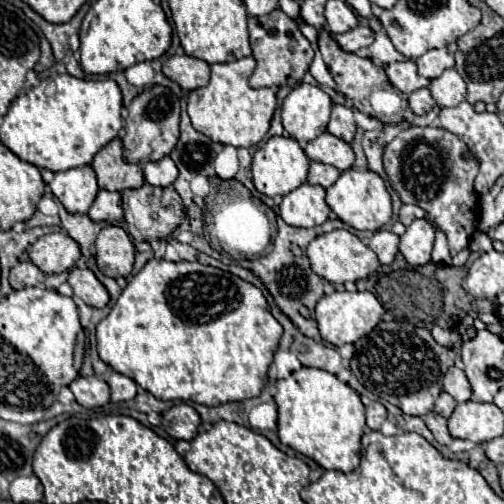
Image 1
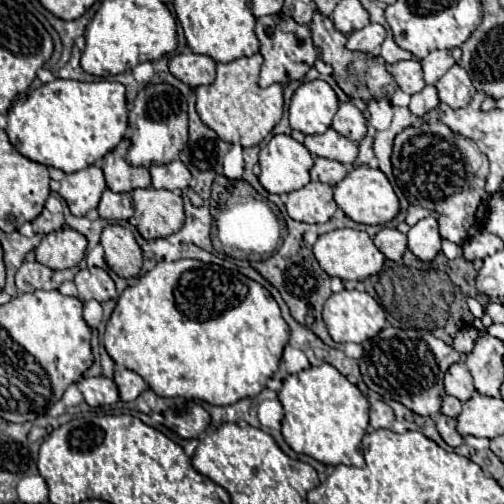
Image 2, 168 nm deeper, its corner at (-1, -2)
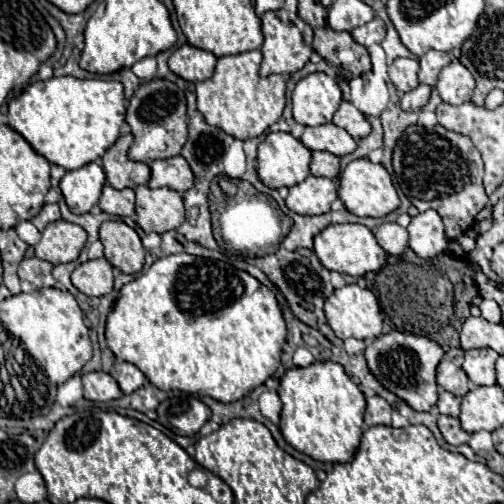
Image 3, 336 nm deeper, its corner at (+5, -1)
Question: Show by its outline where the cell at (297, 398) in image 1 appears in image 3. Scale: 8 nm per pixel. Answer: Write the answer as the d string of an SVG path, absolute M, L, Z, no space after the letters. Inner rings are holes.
M316 361L310 367L288 369L280 379L278 395L284 405L280 431L294 449L326 463L348 463L354 457L362 437L366 401L342 365Z

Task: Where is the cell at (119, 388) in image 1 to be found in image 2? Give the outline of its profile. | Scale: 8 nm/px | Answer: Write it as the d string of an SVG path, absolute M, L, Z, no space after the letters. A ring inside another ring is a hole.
M122 366L116 368L114 372L114 382L118 386L120 392L120 400L136 400L140 396L140 392L144 392L148 386L146 382L132 370L126 370Z

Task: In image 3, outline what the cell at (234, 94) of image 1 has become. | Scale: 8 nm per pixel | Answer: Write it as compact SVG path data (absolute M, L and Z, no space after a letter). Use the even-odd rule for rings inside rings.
M258 49L220 57L214 75L206 81L196 83L198 111L204 115L208 125L220 127L228 135L244 141L250 137L260 137L282 117L286 105L286 79L282 75L260 77L260 61L262 53Z

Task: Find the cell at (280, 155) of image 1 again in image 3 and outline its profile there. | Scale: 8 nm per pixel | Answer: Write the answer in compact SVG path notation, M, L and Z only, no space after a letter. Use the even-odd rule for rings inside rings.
M268 133L266 139L258 145L258 175L266 187L294 187L310 175L310 157L310 149L306 149L302 141L296 139L292 133Z

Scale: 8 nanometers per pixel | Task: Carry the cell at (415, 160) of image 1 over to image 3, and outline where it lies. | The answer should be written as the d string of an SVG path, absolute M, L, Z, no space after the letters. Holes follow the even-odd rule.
M410 125L400 137L392 159L404 195L414 207L418 207L418 211L436 209L444 219L450 239L472 227L474 215L486 205L488 195L482 187L482 157L466 135L448 131L442 125L432 127L432 131L426 131L420 125Z

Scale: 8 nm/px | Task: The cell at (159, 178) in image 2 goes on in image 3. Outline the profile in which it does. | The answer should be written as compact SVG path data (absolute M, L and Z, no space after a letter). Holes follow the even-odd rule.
M182 155L170 159L156 159L150 163L150 169L150 187L170 187L178 193L184 193L194 185L192 169L188 167L188 161Z

